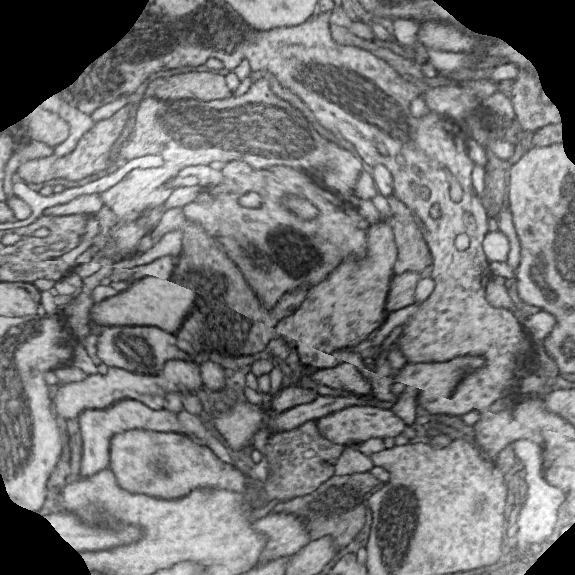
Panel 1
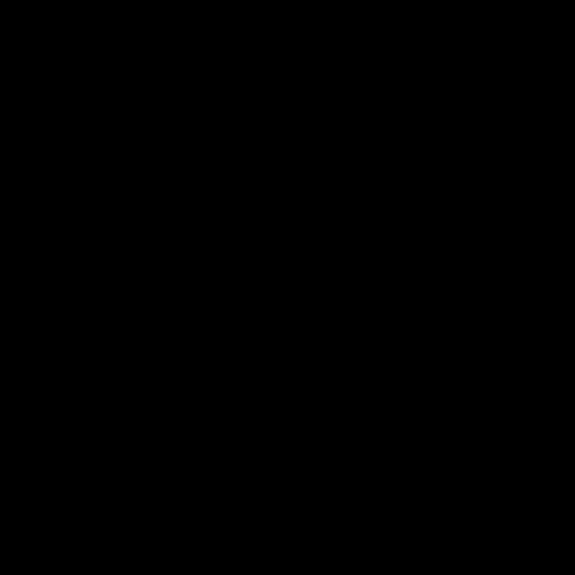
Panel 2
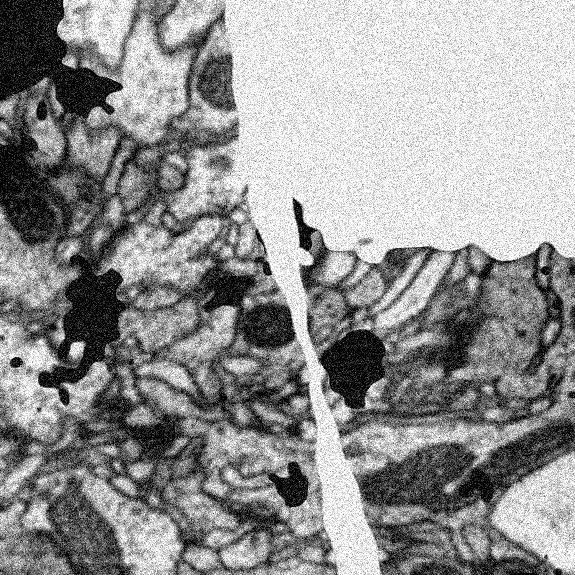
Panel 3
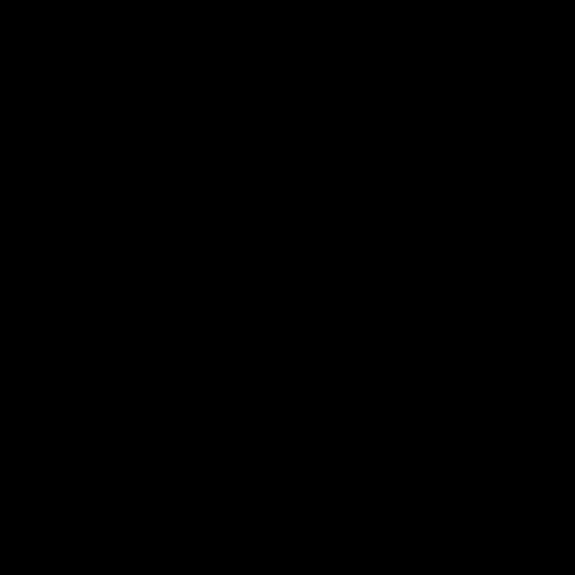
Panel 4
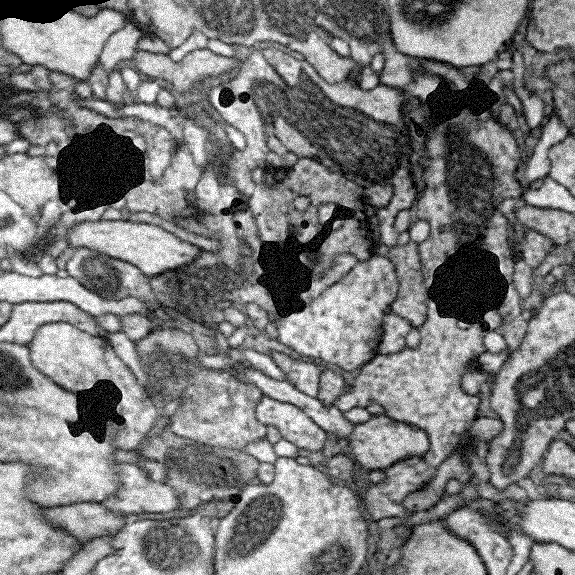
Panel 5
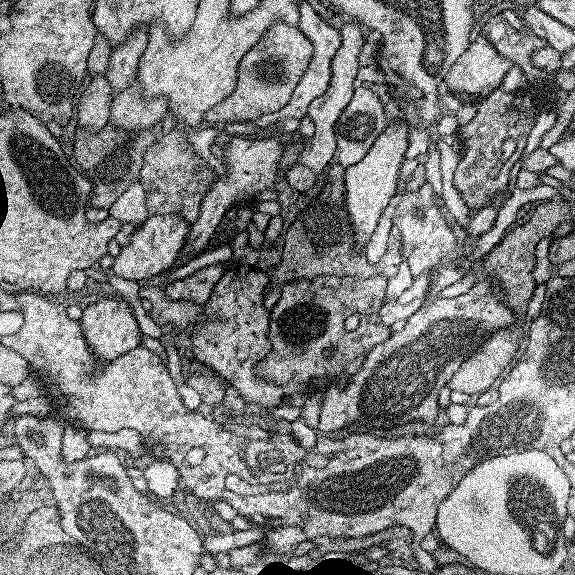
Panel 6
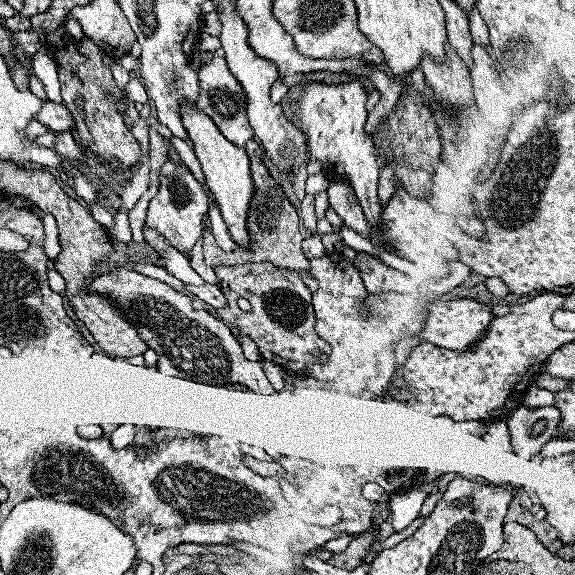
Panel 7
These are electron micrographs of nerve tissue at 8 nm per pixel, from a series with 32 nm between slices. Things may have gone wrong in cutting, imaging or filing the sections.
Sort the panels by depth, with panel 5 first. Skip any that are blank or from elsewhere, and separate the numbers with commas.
5, 1, 6, 7, 3

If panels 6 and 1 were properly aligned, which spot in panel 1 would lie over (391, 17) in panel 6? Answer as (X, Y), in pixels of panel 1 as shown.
(28, 380)

